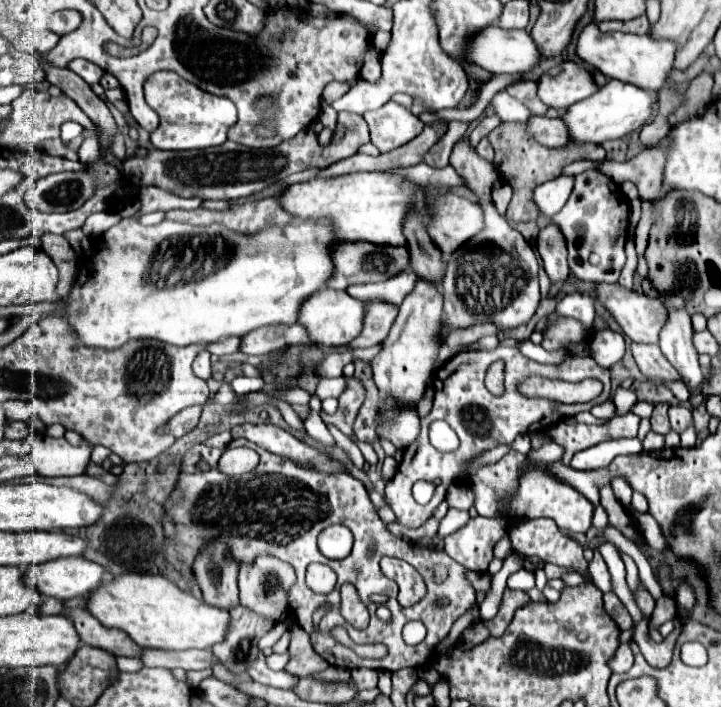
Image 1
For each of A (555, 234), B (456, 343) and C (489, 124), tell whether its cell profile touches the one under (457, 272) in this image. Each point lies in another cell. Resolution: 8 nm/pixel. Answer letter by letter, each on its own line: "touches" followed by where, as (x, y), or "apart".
A: touches (535, 251)
B: touches (477, 324)
C: touches (469, 143)

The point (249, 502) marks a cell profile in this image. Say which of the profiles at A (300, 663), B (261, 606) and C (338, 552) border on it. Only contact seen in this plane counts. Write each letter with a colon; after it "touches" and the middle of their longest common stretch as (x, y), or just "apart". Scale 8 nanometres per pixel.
A: touches (310, 641)
B: touches (281, 561)
C: touches (324, 529)

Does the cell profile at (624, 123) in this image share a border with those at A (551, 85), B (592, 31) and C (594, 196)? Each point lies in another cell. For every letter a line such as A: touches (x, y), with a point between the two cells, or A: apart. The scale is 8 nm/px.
A: touches (582, 99)
B: touches (631, 83)
C: apart

